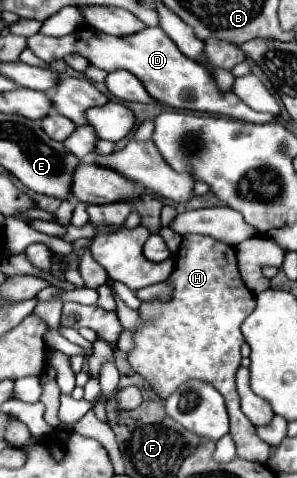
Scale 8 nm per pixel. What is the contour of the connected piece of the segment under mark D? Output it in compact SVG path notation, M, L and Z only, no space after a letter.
M82 25L74 33L66 37L46 37L46 35L32 35L28 39L28 47L34 51L36 57L44 59L46 63L52 63L56 59L64 59L66 55L78 53L86 57L92 65L112 73L118 69L126 69L132 75L136 75L146 91L160 103L174 107L174 109L190 109L200 113L212 113L212 115L226 115L232 119L248 121L248 123L270 123L274 119L272 113L258 113L250 109L242 99L238 99L234 93L220 93L210 73L198 65L196 61L188 59L178 51L178 47L168 39L168 35L160 27L146 27L138 33L116 37L106 35L102 31L96 31L94 27Z

